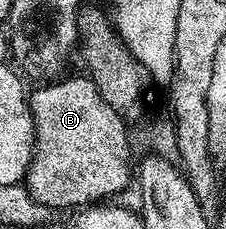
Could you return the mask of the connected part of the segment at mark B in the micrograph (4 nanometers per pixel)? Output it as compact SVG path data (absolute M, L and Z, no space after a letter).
M88 75L82 77L69 77L66 81L61 81L58 85L53 83L41 83L37 90L28 94L30 115L33 117L33 158L29 164L29 172L26 173L24 186L28 189L31 199L39 203L44 209L56 211L56 209L73 209L78 207L88 207L94 203L102 202L104 199L113 199L118 195L124 194L130 188L129 185L129 134L130 130L125 125L119 114L115 113L114 108L109 107L104 102L103 96L96 89L96 84Z

